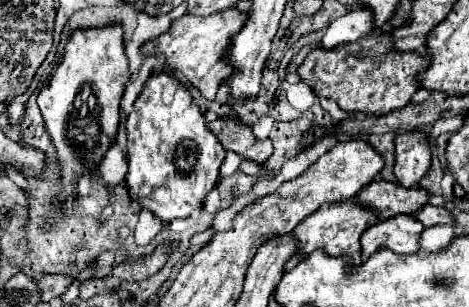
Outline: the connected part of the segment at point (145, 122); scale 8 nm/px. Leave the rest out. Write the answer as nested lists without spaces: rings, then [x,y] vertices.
[[[158,72],[152,74],[144,90],[134,102],[134,112],[126,122],[128,130],[128,176],[126,184],[130,188],[130,198],[138,200],[142,208],[152,210],[162,222],[170,222],[174,218],[188,218],[192,210],[202,208],[204,196],[218,182],[218,168],[226,156],[218,138],[208,130],[204,114],[198,104],[194,104],[188,88],[172,74]]]

